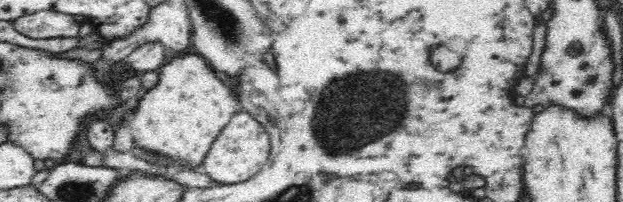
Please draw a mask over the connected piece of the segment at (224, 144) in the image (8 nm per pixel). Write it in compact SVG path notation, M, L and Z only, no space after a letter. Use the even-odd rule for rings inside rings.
M234 114L230 120L221 128L211 144L210 152L202 160L200 169L208 174L216 183L237 183L238 181L249 179L260 168L266 165L266 160L270 158L270 140L266 140L266 132L256 120L246 114Z

